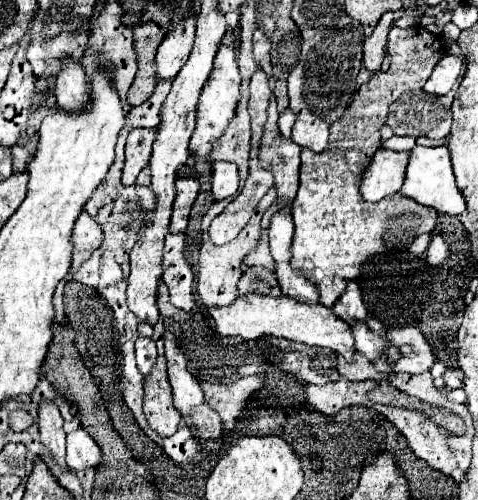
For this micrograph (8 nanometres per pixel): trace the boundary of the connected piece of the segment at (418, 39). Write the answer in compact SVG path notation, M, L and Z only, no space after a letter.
M393 26L389 32L387 52L389 52L389 70L375 74L369 82L365 82L357 90L353 102L345 110L345 114L331 126L327 150L315 154L305 148L301 152L301 184L299 184L299 190L295 196L295 206L293 206L295 236L293 236L293 246L291 246L291 252L293 252L291 266L295 270L301 270L301 274L319 288L321 304L325 304L327 308L343 294L345 284L359 276L359 268L369 256L381 254L381 252L387 252L393 248L397 248L397 250L409 248L413 238L417 238L419 234L431 232L435 226L435 220L437 220L437 212L433 212L433 208L425 208L423 204L409 200L407 196L391 194L391 196L383 198L381 202L365 202L359 192L361 176L365 174L369 160L381 146L379 128L387 120L389 104L395 102L405 90L421 90L423 84L427 82L433 66L445 56L443 42L433 32L425 30L423 26L411 26L411 28Z

